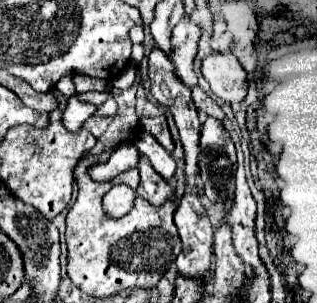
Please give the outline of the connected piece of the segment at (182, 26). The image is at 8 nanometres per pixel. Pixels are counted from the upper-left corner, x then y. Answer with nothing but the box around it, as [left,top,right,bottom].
[170,16,202,86]

